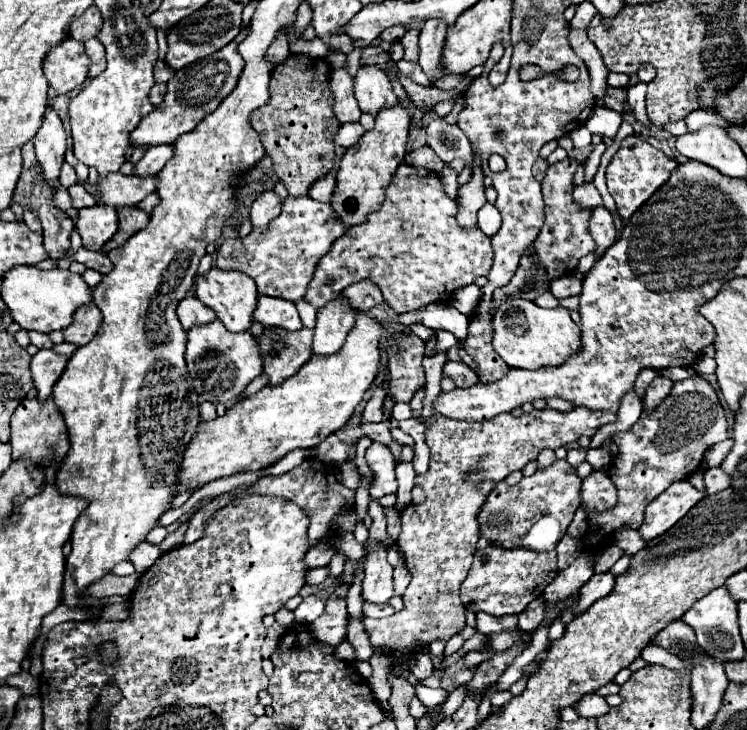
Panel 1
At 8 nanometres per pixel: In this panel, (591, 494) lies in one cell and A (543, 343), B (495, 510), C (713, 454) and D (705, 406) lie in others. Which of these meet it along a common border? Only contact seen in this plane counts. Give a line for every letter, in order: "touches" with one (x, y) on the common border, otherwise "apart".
A: apart
B: touches (579, 494)
C: apart
D: touches (617, 496)

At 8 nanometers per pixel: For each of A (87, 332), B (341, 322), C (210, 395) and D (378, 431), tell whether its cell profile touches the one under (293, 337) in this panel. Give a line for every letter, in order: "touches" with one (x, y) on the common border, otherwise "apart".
A: apart
B: touches (312, 342)
C: touches (261, 356)
D: apart

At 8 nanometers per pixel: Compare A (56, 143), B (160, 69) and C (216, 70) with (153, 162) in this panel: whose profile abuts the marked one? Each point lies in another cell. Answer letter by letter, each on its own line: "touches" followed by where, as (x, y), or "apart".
A: apart
B: apart
C: touches (159, 145)

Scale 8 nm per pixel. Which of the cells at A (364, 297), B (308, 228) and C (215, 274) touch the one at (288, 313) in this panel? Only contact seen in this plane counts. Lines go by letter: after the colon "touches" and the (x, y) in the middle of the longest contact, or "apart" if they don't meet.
A: apart
B: touches (276, 297)
C: touches (255, 307)

